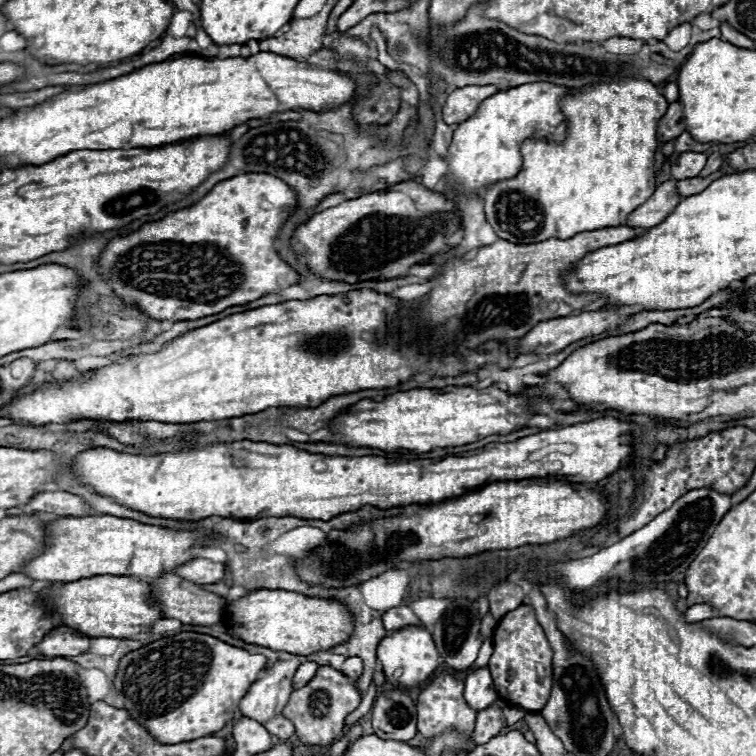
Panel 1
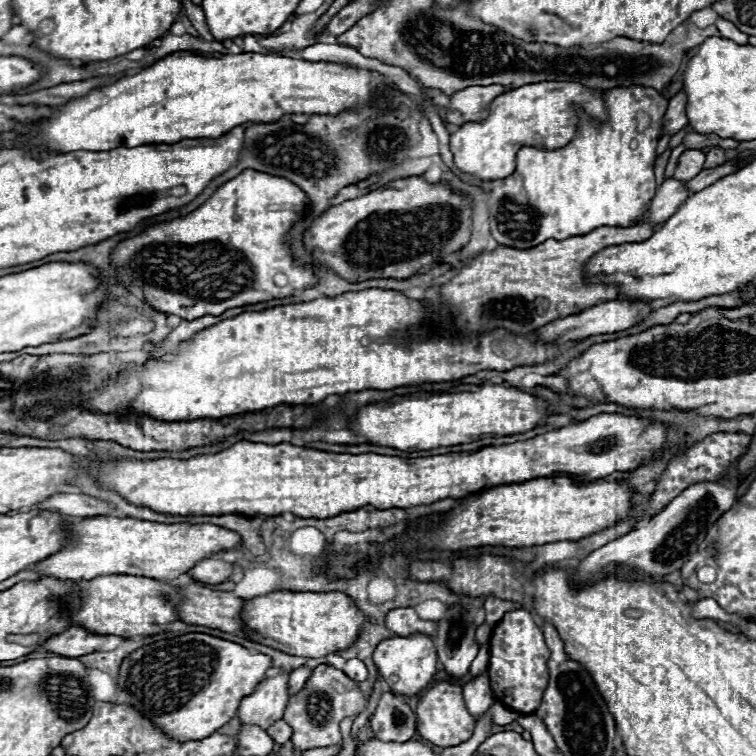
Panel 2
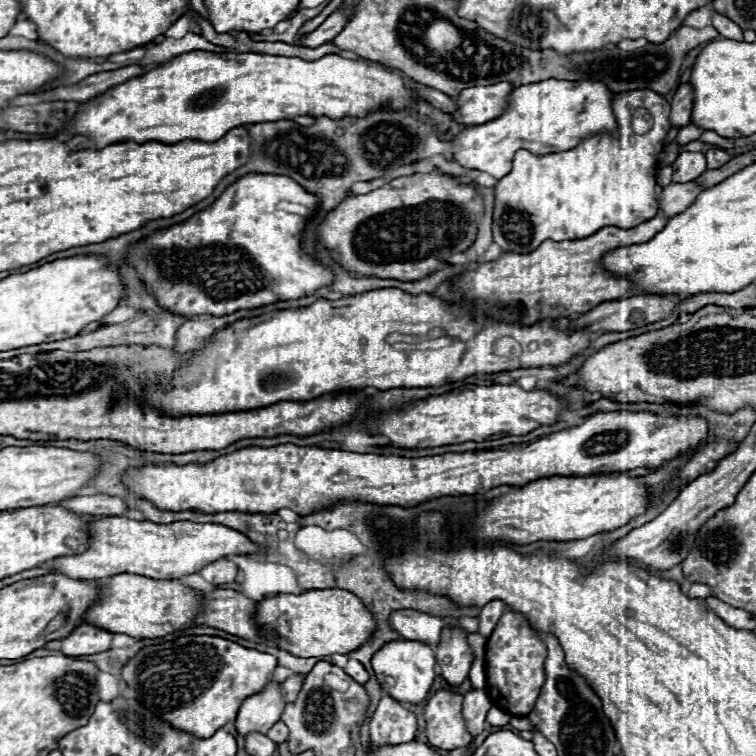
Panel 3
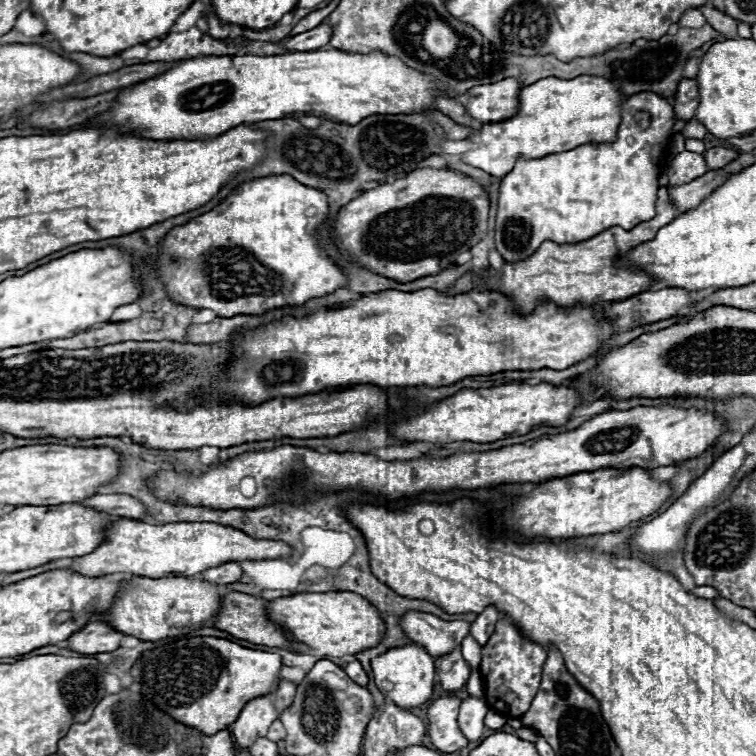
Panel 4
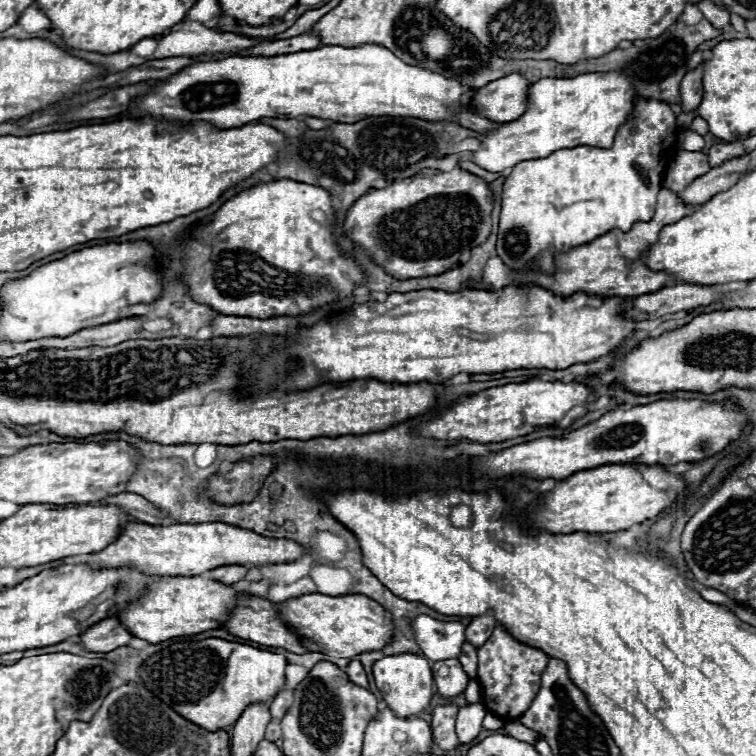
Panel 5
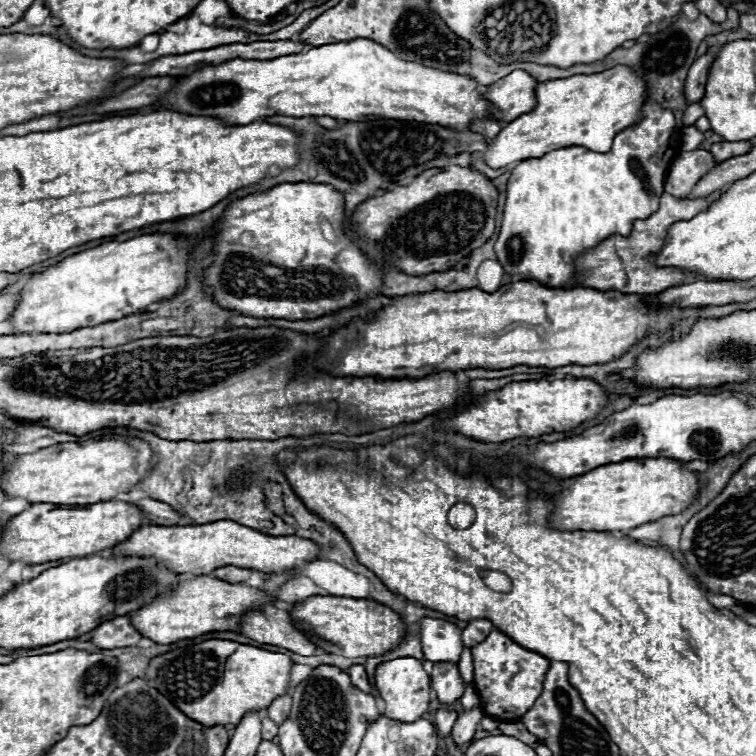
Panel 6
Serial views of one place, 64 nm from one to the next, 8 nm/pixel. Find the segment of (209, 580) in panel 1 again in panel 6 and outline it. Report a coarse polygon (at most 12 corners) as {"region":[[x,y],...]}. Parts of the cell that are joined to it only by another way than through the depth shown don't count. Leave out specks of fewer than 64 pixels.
{"region":[[236,566],[216,568],[212,576],[230,584],[248,580],[250,570]]}

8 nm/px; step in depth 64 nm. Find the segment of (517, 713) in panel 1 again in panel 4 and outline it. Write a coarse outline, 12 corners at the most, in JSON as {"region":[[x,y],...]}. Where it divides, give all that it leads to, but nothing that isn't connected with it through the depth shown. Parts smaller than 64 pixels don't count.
{"region":[[494,710],[486,714],[484,724],[488,728],[502,728],[506,716]]}

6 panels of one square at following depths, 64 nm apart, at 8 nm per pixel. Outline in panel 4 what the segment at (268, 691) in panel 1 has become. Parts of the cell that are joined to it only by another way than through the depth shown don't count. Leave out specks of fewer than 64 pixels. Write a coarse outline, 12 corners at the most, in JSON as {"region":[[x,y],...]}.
{"region":[[274,694],[250,700],[232,724],[234,742],[248,748],[278,720]]}

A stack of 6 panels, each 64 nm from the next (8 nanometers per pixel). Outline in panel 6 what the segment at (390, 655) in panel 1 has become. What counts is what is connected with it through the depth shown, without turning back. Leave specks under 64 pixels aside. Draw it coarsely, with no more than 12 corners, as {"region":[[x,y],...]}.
{"region":[[424,660],[378,664],[388,718],[420,720],[430,704]]}

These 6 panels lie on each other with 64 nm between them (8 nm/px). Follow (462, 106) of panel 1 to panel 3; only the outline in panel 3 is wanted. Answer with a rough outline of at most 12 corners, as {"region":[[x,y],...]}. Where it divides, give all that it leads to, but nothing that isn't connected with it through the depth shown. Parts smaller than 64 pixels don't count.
{"region":[[510,82],[472,86],[458,94],[458,124],[500,116]]}

